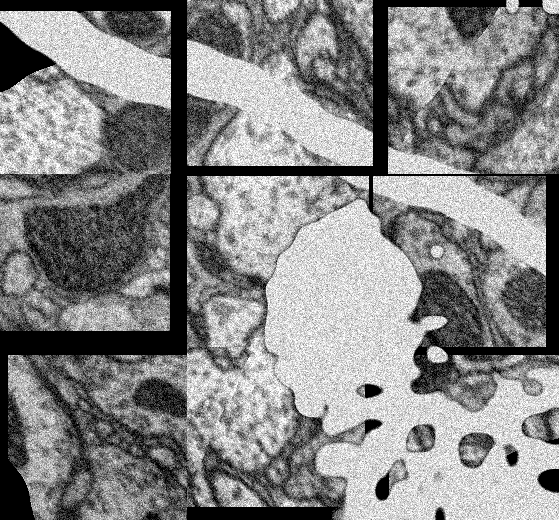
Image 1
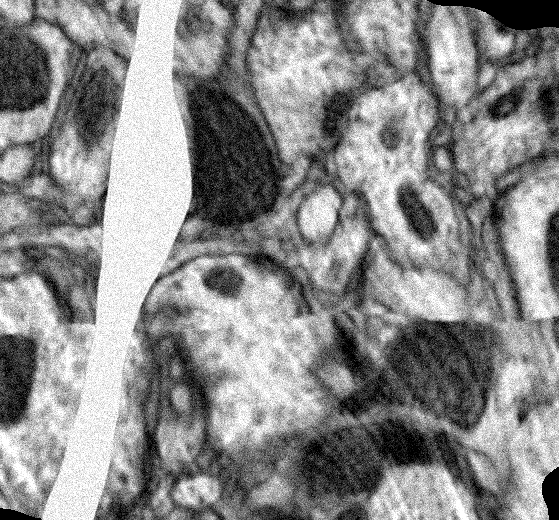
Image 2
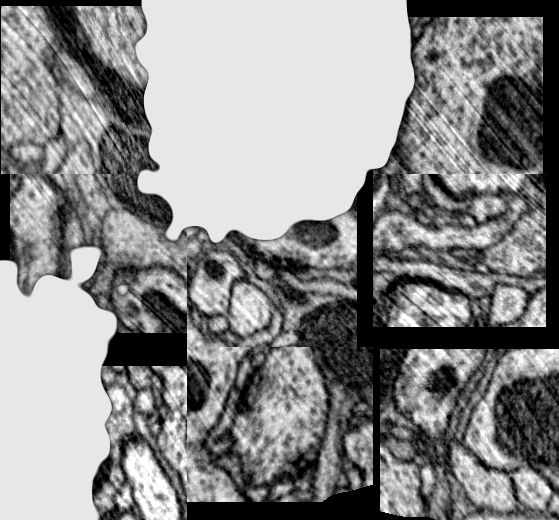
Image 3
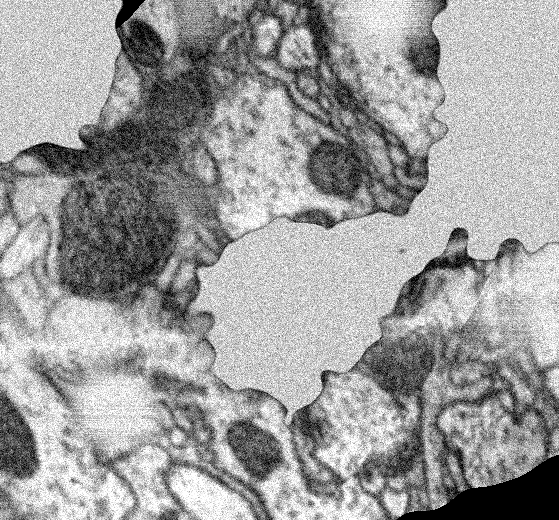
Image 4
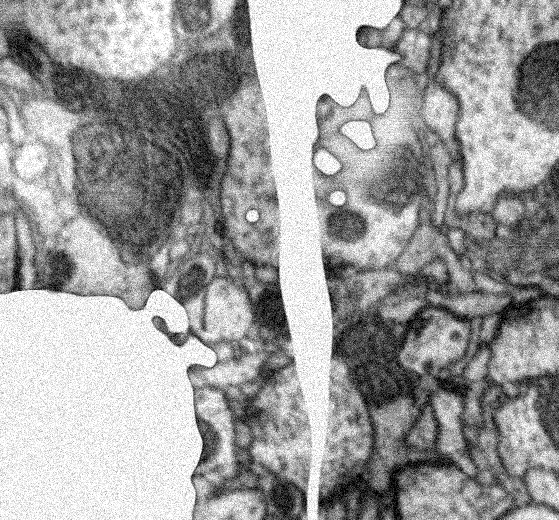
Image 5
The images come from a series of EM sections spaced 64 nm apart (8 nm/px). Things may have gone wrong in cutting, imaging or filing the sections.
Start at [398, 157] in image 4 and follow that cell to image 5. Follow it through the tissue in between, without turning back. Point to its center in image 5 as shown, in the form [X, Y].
[457, 178]

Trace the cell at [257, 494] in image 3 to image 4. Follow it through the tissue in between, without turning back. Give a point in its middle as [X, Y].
[373, 482]

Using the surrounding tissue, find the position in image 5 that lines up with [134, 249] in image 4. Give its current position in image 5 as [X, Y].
[144, 205]

